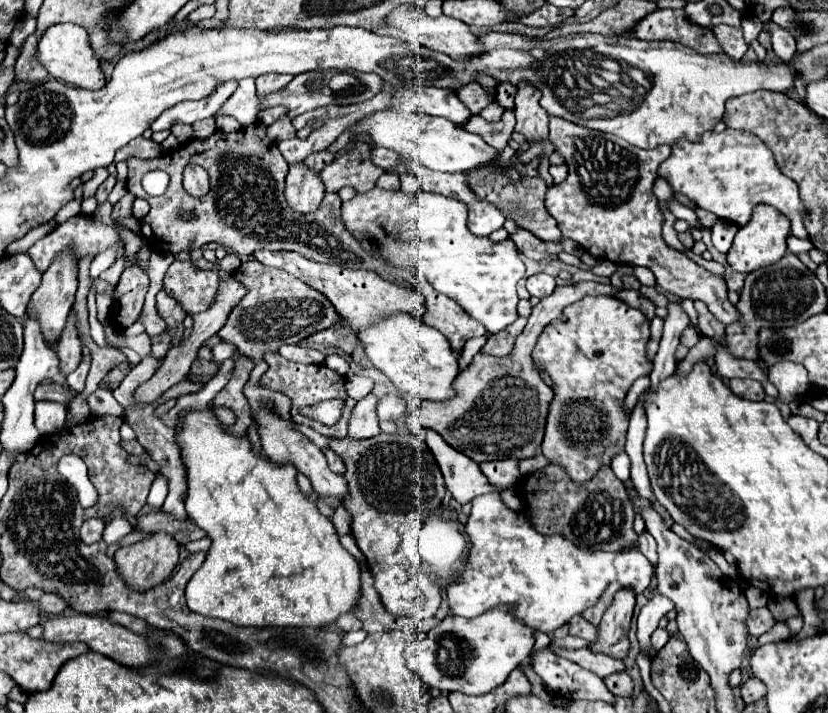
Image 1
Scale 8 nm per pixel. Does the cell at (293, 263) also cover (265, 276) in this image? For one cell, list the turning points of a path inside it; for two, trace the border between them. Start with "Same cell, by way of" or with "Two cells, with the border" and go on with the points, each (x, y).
Two cells, with the border (253, 258), (264, 263), (267, 267), (282, 269), (289, 273), (289, 275), (296, 277), (296, 279), (300, 279), (309, 287), (325, 295), (331, 303)

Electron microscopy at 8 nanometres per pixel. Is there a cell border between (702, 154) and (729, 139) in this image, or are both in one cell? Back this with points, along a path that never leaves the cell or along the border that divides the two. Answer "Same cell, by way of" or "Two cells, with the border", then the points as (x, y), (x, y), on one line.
Same cell, by way of (721, 136)

